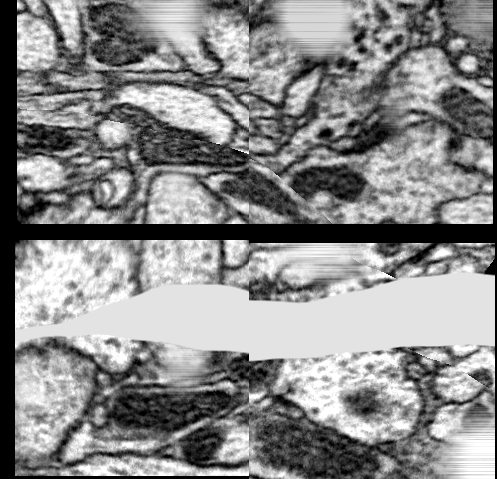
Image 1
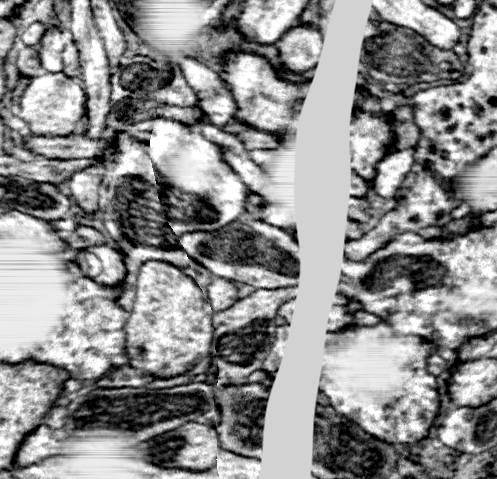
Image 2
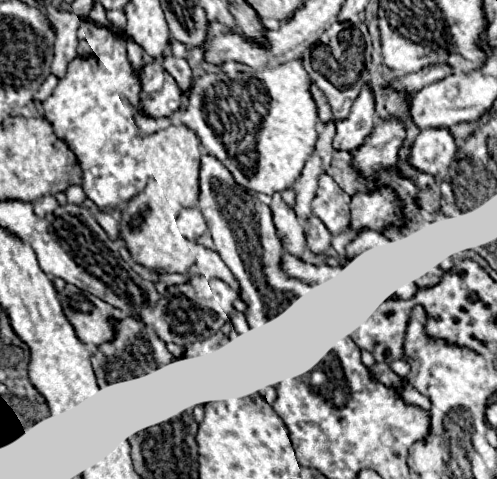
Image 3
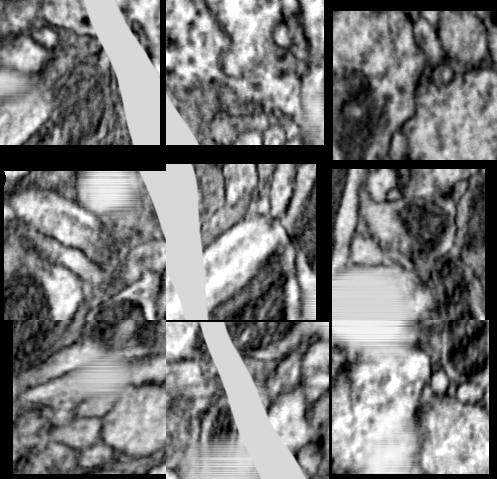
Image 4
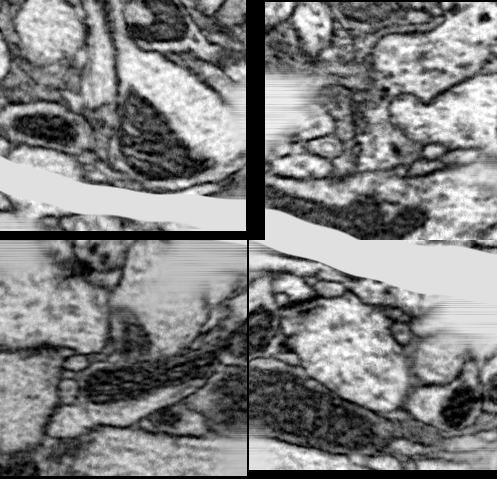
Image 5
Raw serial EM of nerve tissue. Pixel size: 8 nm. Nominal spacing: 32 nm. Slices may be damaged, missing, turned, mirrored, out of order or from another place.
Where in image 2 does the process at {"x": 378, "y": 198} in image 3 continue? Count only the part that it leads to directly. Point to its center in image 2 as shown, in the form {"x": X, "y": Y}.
{"x": 360, "y": 140}

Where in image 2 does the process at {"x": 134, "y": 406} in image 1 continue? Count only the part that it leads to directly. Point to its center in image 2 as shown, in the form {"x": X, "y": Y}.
{"x": 105, "y": 420}

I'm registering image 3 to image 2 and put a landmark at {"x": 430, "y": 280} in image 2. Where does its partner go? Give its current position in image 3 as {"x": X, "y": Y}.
{"x": 335, "y": 396}

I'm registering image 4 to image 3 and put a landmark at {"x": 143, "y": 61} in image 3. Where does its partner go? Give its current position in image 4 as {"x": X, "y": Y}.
{"x": 313, "y": 403}

